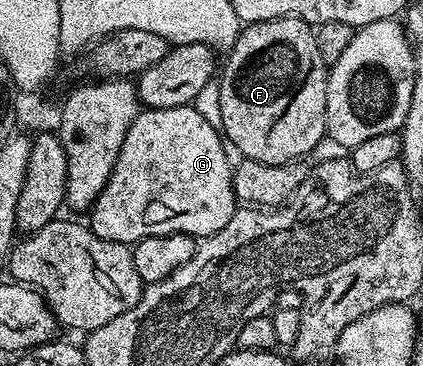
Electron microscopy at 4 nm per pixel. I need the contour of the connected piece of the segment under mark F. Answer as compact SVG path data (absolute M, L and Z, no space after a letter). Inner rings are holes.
M297 18L252 22L240 29L237 40L226 51L225 58L227 63L224 66L222 63L217 81L221 96L222 133L226 141L232 147L235 145L243 158L252 158L265 165L285 165L286 162L307 158L327 133L329 66L321 60L313 26Z

